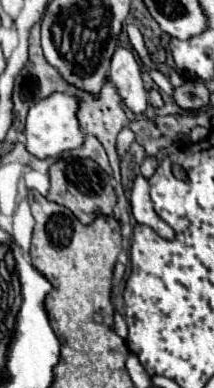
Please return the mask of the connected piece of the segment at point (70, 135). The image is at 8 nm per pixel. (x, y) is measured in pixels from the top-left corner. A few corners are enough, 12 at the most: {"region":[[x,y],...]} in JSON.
{"region":[[51,93],[27,113],[27,151],[59,157],[83,145],[79,97]]}

